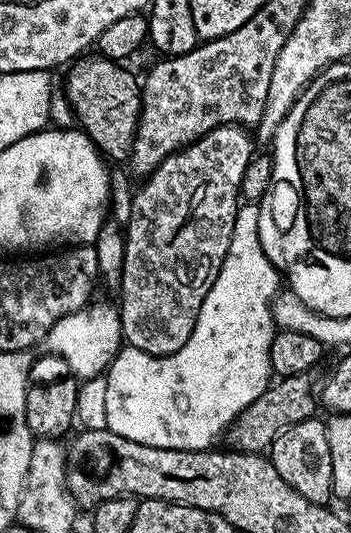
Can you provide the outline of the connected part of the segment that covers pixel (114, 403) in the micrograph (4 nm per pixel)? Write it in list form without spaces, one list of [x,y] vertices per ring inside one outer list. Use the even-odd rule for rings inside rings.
[[[244,202],[237,209],[234,220],[234,236],[230,236],[230,248],[226,248],[226,260],[210,288],[194,332],[178,352],[159,358],[125,345],[113,358],[106,371],[106,424],[110,432],[126,436],[126,440],[138,440],[138,444],[150,444],[154,448],[178,448],[179,450],[206,450],[216,437],[240,417],[247,406],[262,396],[273,377],[270,364],[270,344],[277,332],[272,319],[272,302],[282,286],[282,278],[276,266],[270,264],[258,238],[259,205]]]

